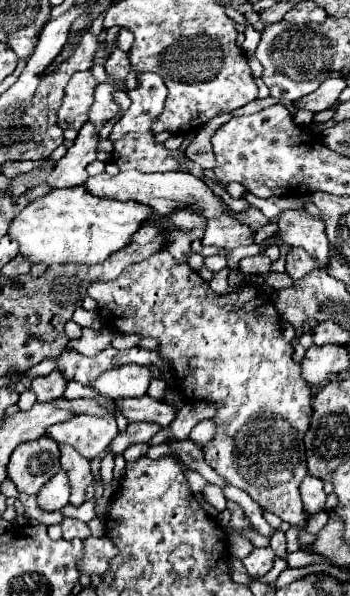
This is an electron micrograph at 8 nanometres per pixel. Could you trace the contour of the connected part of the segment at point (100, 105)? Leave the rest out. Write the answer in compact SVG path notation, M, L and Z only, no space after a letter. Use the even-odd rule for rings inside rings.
M107 74L107 76L109 80L99 82L99 86L95 88L95 102L89 112L89 120L95 122L97 128L101 128L105 120L111 120L113 116L117 116L121 106L115 100L115 92L129 92L123 78L117 78L115 74Z

